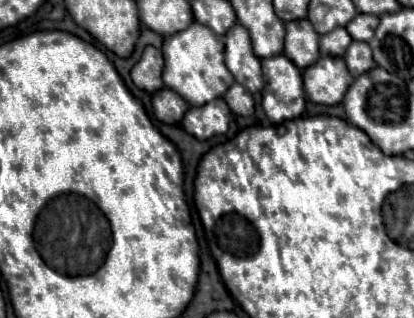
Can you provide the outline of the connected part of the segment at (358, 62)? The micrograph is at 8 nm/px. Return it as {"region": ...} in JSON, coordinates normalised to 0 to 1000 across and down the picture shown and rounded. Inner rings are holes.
{"region":[[[853,129],[853,135],[843,142],[843,160],[833,167],[829,186],[833,186],[833,198],[838,198],[838,211],[843,211],[843,223],[848,223],[853,242],[877,236],[882,223],[891,223],[891,217],[906,211],[886,135],[862,135],[862,129]]]}

